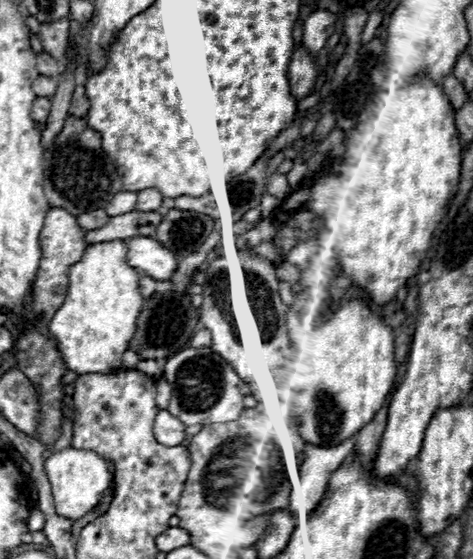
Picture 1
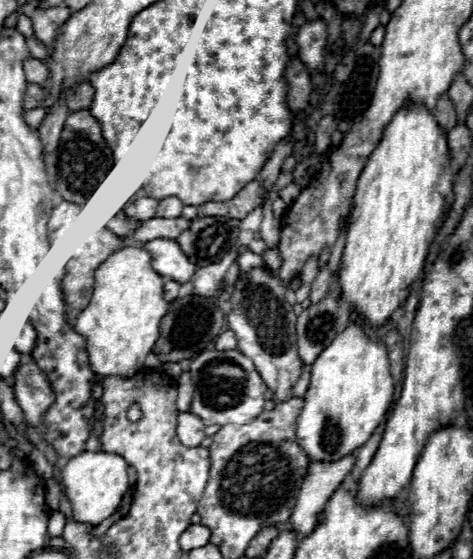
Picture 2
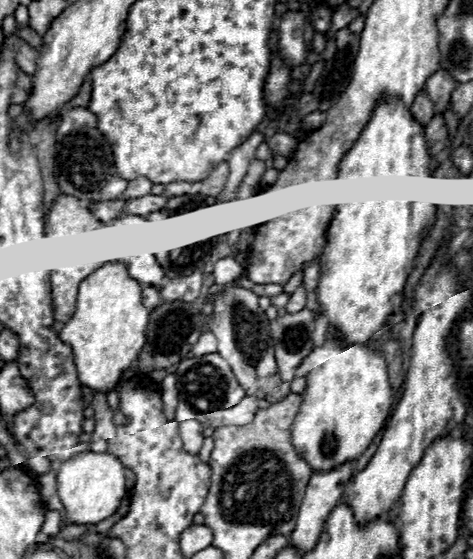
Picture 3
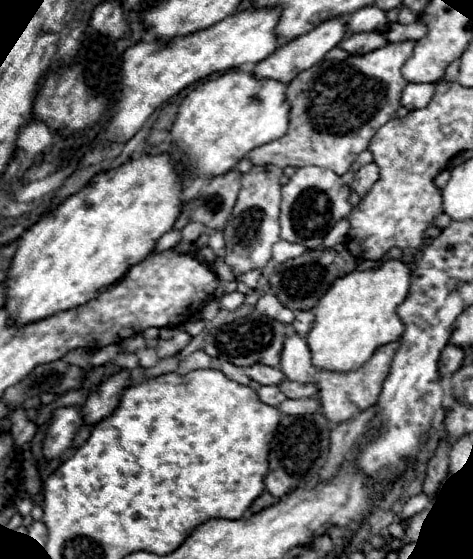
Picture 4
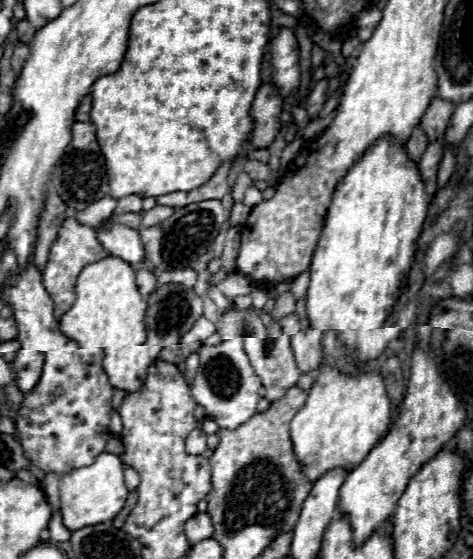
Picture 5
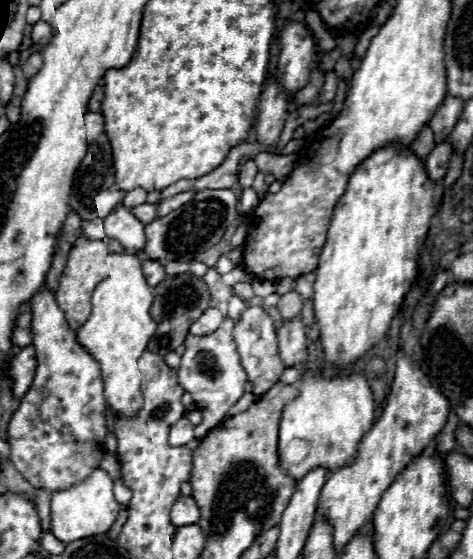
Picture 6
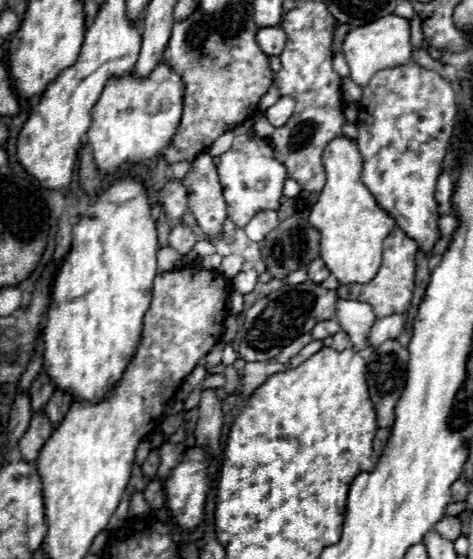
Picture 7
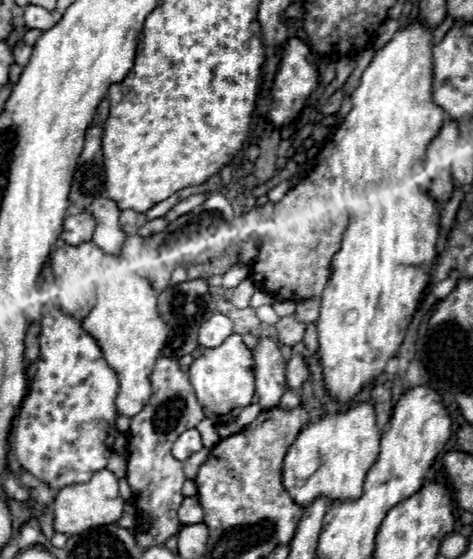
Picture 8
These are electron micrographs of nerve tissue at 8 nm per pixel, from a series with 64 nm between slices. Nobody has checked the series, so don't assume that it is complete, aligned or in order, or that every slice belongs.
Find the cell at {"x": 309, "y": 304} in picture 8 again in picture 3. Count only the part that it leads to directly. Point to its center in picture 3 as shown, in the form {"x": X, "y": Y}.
{"x": 311, "y": 276}

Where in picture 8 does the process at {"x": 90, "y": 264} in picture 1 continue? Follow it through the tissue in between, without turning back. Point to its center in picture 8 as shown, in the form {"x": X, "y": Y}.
{"x": 127, "y": 322}

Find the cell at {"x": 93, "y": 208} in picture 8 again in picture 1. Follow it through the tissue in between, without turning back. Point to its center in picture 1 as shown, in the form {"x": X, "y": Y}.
{"x": 146, "y": 254}

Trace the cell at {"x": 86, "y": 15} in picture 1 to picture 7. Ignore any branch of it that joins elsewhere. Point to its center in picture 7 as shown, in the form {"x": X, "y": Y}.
{"x": 415, "y": 558}

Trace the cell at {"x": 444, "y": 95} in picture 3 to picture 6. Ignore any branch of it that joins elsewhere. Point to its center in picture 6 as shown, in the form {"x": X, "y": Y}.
{"x": 446, "y": 119}

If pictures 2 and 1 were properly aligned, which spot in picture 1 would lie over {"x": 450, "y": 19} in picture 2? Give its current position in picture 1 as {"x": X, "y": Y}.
{"x": 456, "y": 5}

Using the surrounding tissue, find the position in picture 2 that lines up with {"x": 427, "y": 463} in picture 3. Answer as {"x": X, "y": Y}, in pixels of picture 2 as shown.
{"x": 431, "y": 462}

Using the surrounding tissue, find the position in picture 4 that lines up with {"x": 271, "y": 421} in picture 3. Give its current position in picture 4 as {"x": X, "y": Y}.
{"x": 289, "y": 152}

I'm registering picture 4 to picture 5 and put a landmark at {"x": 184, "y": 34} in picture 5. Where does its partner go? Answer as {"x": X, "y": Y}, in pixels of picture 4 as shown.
{"x": 137, "y": 508}

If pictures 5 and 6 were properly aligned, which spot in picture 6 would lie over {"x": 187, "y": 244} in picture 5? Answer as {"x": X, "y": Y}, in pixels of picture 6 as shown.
{"x": 195, "y": 234}

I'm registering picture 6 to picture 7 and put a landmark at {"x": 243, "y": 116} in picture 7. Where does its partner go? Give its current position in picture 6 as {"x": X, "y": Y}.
{"x": 217, "y": 432}

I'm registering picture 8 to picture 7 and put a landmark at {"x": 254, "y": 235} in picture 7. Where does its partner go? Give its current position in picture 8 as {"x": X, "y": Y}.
{"x": 222, "y": 320}

